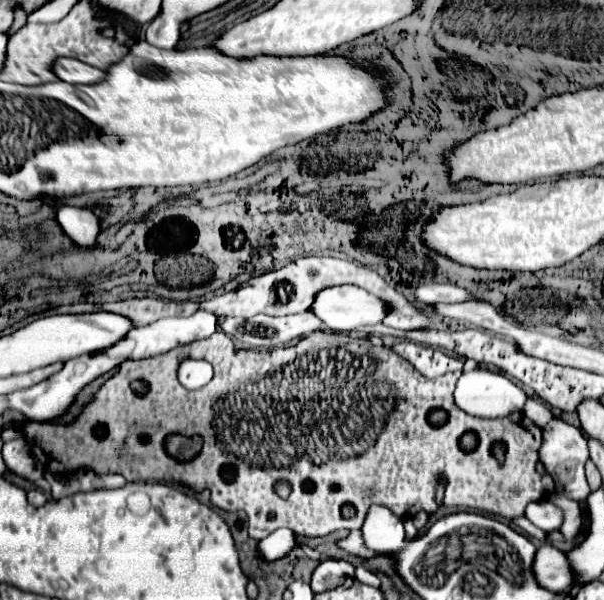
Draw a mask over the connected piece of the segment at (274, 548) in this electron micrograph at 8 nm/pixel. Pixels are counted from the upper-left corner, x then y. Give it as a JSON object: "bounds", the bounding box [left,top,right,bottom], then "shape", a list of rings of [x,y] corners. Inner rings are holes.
{"bounds":[259,528,295,560],"shape":[[[279,528],[259,542],[259,550],[265,560],[283,558],[295,546],[295,534],[289,528]]]}

